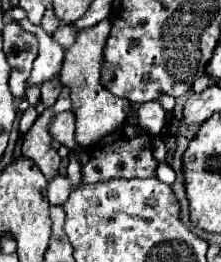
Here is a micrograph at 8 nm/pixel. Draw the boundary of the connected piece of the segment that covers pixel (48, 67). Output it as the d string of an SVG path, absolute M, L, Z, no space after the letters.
M27 18L18 22L24 30L37 35L38 41L39 57L33 63L33 73L27 85L43 83L55 73L59 73L63 63L63 47L57 45L57 41L51 35L47 35L40 26L33 25Z

